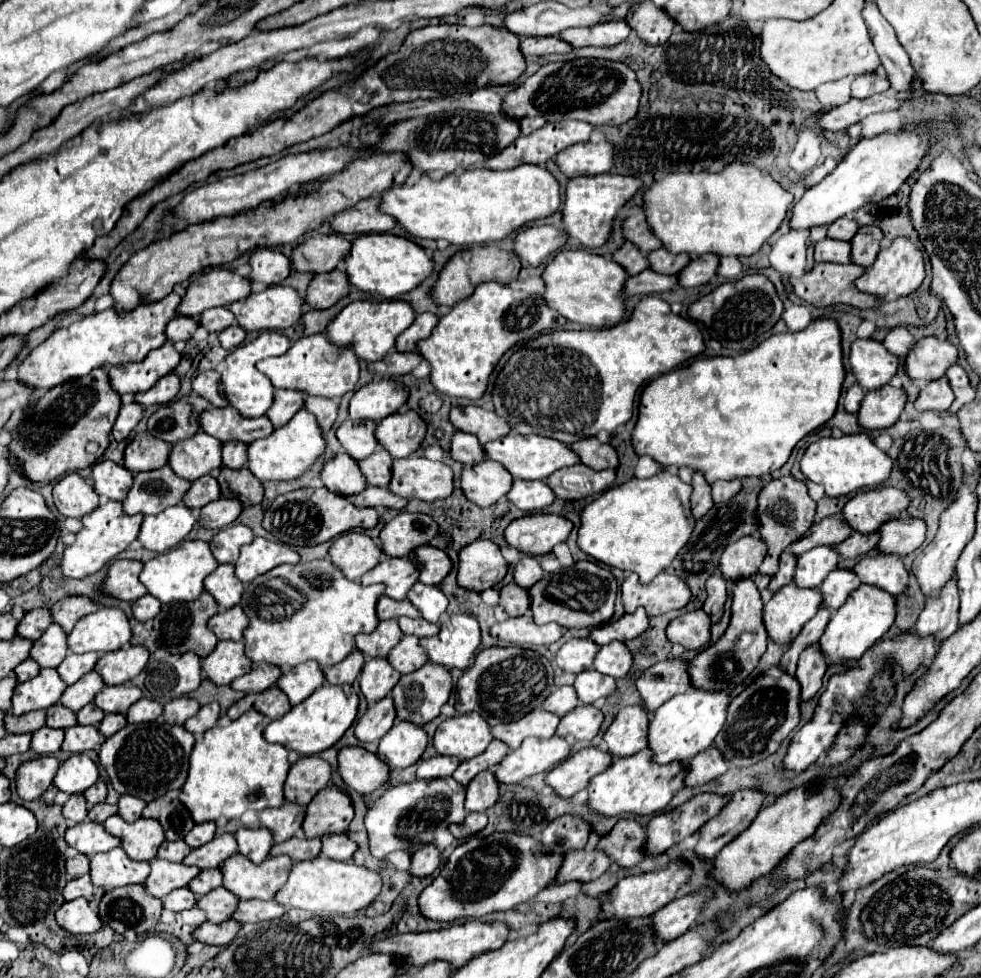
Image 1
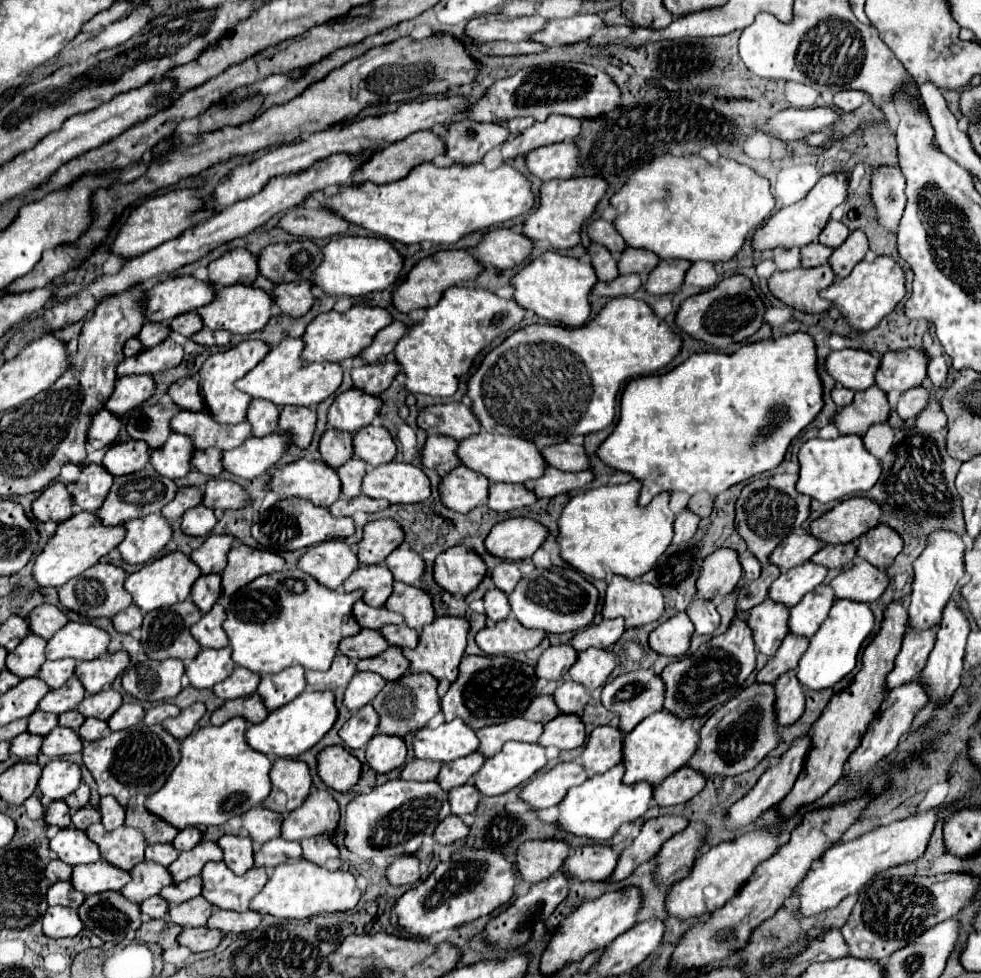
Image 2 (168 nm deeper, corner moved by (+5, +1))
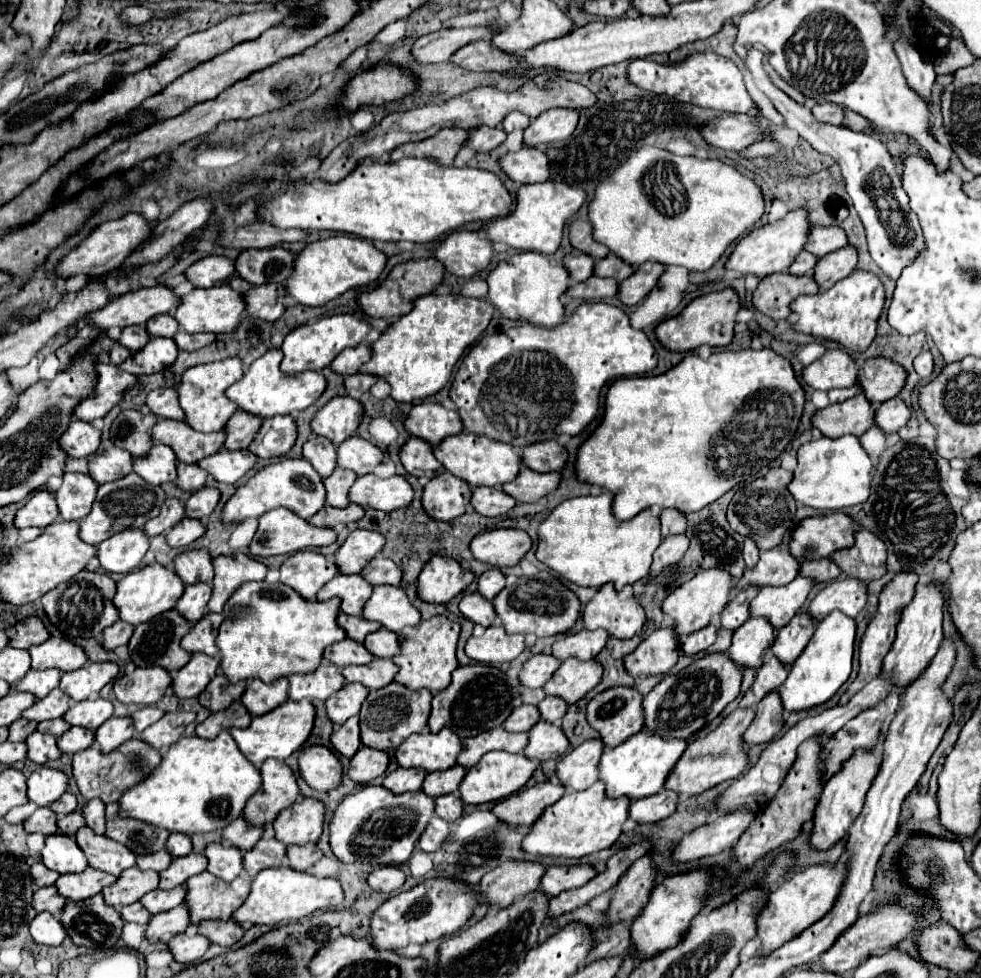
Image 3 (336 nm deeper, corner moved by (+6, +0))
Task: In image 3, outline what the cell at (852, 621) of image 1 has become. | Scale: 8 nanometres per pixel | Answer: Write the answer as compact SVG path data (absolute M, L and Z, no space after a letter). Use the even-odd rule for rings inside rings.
M833 611L817 625L809 645L793 663L787 681L779 687L779 695L785 711L803 711L815 705L823 705L839 691L839 687L851 675L853 641L855 641L855 621L839 611Z

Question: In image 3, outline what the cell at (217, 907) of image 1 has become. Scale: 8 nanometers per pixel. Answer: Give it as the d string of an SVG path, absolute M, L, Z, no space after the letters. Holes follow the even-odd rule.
M181 903L179 907L171 909L171 911L153 915L147 923L145 937L149 939L149 943L157 943L159 939L163 939L163 935L183 933L187 929L187 925L189 925L189 911L187 911L187 905Z

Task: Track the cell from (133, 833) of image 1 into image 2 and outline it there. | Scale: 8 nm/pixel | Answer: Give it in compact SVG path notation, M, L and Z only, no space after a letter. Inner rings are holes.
M98 822L92 824L86 830L86 834L100 846L102 858L118 868L132 870L136 864L144 860L146 840L142 832L138 832L138 828L122 826L112 832L106 832L106 828L102 828L102 824Z

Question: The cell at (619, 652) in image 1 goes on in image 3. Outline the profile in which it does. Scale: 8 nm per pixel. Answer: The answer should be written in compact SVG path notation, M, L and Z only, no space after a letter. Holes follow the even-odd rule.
M565 659L553 673L549 683L543 685L543 691L545 695L561 697L567 701L567 705L573 705L601 681L601 669L603 667L595 659Z

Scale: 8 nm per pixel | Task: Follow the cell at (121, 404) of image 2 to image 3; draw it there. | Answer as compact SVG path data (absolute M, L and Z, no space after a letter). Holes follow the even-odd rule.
M97 361L97 391L85 397L85 401L79 401L73 417L87 423L105 417L109 409L119 403L123 393L127 389L133 389L135 385L137 377L133 377L131 373L123 373L119 367L107 361Z

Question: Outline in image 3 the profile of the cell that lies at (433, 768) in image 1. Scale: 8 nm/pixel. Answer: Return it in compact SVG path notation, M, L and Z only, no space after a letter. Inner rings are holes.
M399 767L393 773L389 773L381 785L397 795L407 793L407 791L419 791L425 775L427 773L423 769L401 769Z

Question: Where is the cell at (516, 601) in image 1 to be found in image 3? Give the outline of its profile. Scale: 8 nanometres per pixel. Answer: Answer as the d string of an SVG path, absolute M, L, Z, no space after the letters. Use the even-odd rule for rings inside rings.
M471 593L471 595L465 595L459 603L459 611L465 619L481 625L481 627L489 627L495 623L495 609L493 609L493 603L485 597L481 597L479 593Z

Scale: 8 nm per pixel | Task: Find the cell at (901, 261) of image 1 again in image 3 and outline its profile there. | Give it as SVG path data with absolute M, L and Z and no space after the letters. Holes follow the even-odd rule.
M853 271L853 275L837 281L831 289L815 295L801 295L789 305L791 309L791 327L799 333L807 333L813 337L821 337L827 341L835 341L839 347L847 351L865 351L875 339L877 317L885 303L883 283L875 273L869 271Z

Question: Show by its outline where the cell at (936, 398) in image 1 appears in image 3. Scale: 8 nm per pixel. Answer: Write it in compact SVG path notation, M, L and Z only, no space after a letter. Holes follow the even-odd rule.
M893 397L875 409L875 425L883 433L897 433L907 421L911 411L905 407L905 403L899 397Z

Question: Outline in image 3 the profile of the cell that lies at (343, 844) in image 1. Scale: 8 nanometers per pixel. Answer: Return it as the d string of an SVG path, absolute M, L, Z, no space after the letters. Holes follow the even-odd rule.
M289 845L287 847L287 865L297 871L307 871L313 863L323 857L321 849L313 845Z

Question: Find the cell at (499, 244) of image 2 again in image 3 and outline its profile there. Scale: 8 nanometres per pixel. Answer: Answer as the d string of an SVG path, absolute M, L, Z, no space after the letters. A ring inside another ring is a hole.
M453 231L433 249L433 259L437 259L447 273L457 277L475 275L489 265L491 257L491 241L471 231Z

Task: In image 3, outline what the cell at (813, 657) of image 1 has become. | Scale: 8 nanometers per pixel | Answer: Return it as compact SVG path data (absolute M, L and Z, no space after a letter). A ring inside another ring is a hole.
M769 693L757 705L757 713L749 729L743 733L745 745L759 745L769 743L783 727L783 703L779 693Z

